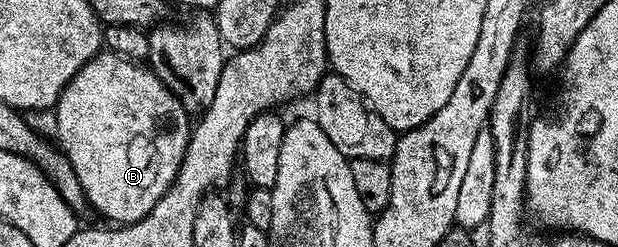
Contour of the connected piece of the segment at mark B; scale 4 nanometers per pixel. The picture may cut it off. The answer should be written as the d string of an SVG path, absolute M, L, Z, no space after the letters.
M105 49L97 54L94 59L87 61L87 65L83 65L83 69L79 69L79 73L75 73L75 77L66 85L59 97L55 114L57 114L56 142L71 161L71 165L79 177L79 185L83 185L86 204L90 208L94 207L99 214L106 215L109 218L106 220L117 225L134 223L143 217L147 217L147 213L151 213L151 209L155 209L155 201L159 201L159 197L163 197L169 186L175 181L175 177L179 173L179 165L183 161L185 150L189 144L191 119L185 107L173 96L171 89L167 89L167 85L163 85L163 81L159 81L159 77L154 71L149 70L148 66L132 63L130 59L124 59L122 55L117 55L114 51Z

